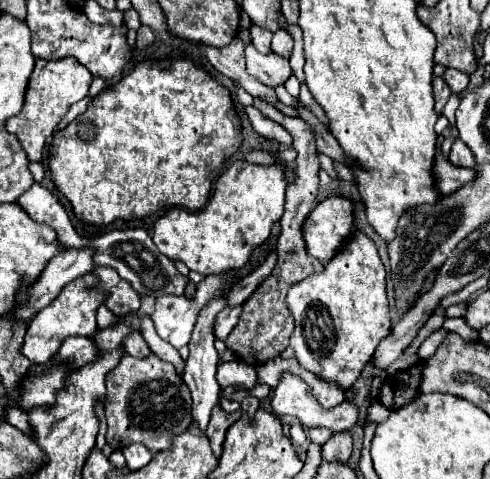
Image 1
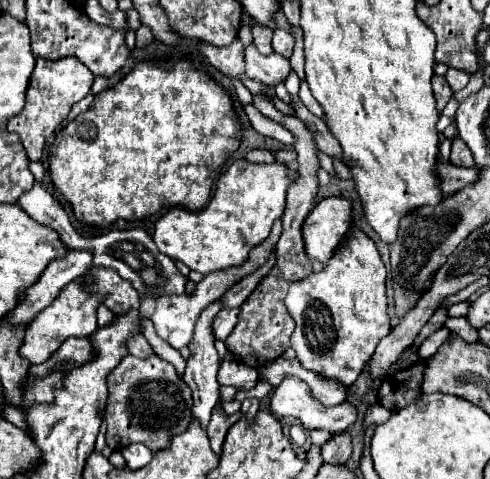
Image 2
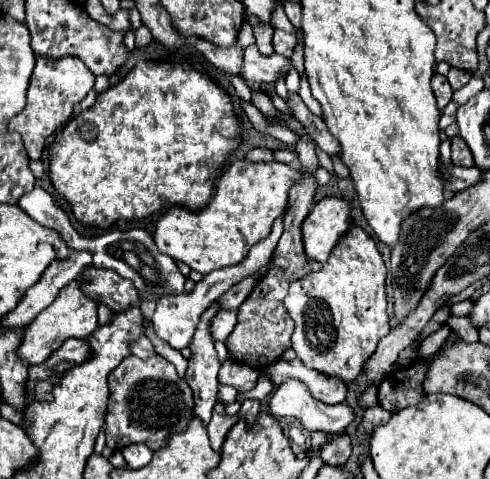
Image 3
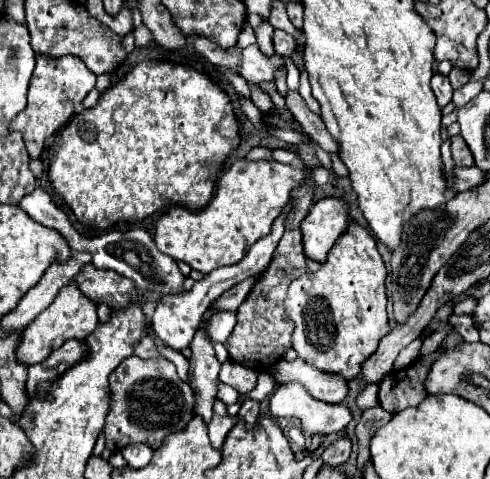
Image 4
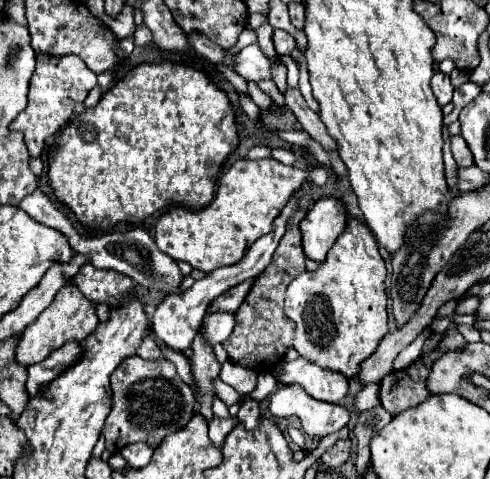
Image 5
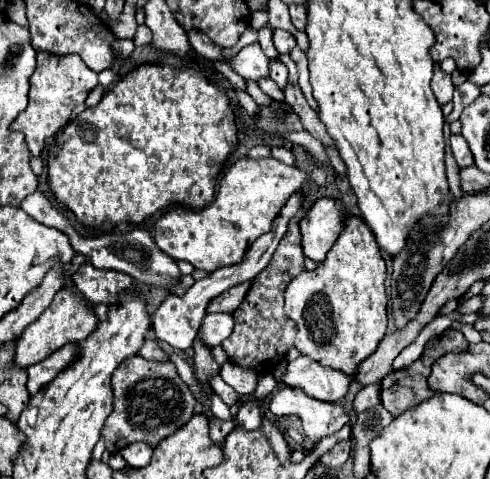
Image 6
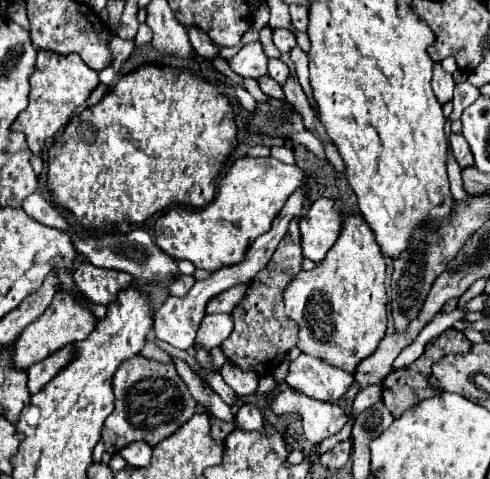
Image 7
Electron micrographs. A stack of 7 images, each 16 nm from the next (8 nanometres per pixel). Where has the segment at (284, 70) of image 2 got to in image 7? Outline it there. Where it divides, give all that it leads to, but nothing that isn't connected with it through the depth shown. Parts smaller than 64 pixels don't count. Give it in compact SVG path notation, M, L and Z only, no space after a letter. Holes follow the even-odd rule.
M252 42L252 44L246 44L244 48L240 48L240 52L236 56L232 56L228 60L230 68L240 74L240 76L250 76L250 78L260 78L264 74L268 74L266 70L266 54L262 50L262 44L260 42Z

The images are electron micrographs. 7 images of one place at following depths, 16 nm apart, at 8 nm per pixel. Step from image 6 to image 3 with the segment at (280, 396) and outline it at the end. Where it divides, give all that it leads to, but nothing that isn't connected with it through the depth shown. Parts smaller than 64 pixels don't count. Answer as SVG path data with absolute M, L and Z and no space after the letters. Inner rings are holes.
M288 380L280 384L270 398L270 414L276 418L294 416L302 422L302 428L312 432L342 432L352 422L352 408L346 404L328 406L310 396L304 384Z

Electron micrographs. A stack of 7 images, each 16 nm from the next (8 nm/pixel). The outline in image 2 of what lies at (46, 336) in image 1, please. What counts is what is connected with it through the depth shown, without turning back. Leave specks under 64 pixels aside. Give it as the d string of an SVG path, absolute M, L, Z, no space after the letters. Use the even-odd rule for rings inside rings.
M82 278L74 280L72 284L64 286L56 300L44 308L28 326L24 334L24 342L20 346L20 356L30 360L30 364L46 362L66 338L88 338L98 328L96 324L96 308L102 304L100 296L90 296L82 290Z

